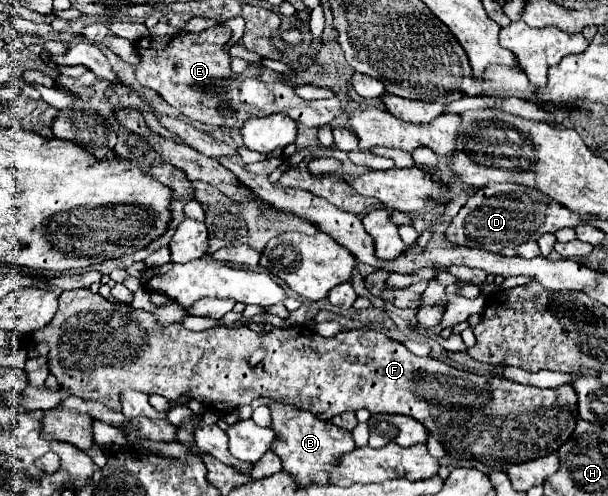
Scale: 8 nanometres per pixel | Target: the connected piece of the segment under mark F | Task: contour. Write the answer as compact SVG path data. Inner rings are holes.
M88 288L62 292L58 302L64 304L60 304L52 322L30 336L28 356L46 356L50 374L56 376L64 390L70 390L70 394L86 400L104 402L112 410L120 410L120 392L132 388L144 394L160 394L168 400L176 400L180 394L188 392L218 412L236 410L244 404L250 404L254 398L264 396L298 406L300 410L308 410L322 420L332 420L336 414L348 410L356 412L362 408L370 414L406 414L422 422L452 458L478 460L488 466L522 464L556 452L566 442L566 438L570 438L578 418L578 402L570 384L542 390L498 376L480 376L456 370L436 358L414 356L400 342L394 342L374 330L342 330L332 338L316 334L310 326L274 328L268 334L252 332L246 326L216 326L210 330L192 332L182 324L172 324L160 330L150 312L104 300L100 294L92 294ZM256 348L262 348L266 358L252 368L248 364L248 356Z

